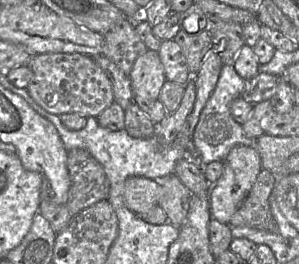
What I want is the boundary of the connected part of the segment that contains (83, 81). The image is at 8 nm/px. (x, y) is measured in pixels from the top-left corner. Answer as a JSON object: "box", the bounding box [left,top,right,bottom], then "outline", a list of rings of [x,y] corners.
{"box":[27,53,114,117],"outline":[[[48,53],[33,56],[27,64],[33,72],[27,91],[46,111],[62,115],[76,113],[97,117],[114,102],[112,85],[94,59],[80,53]]]}

